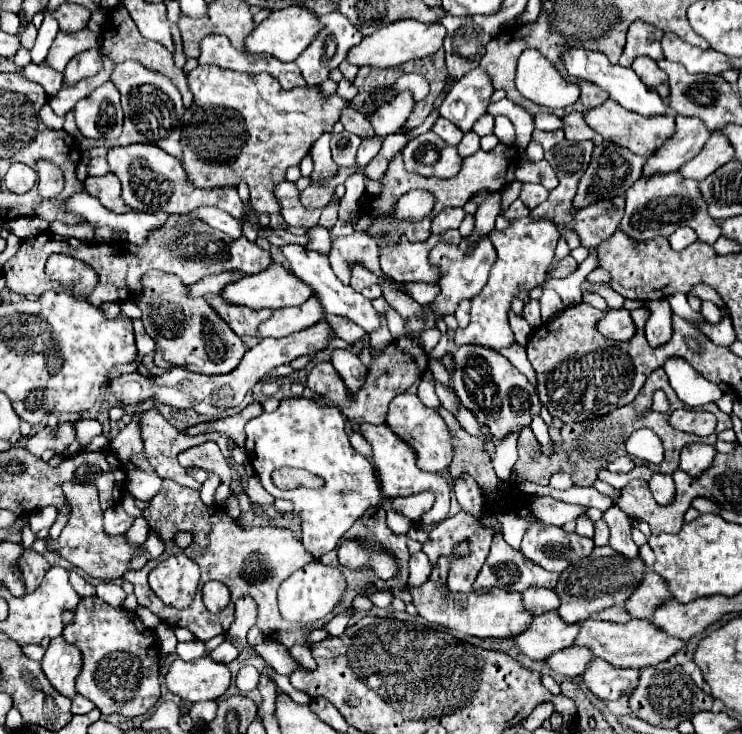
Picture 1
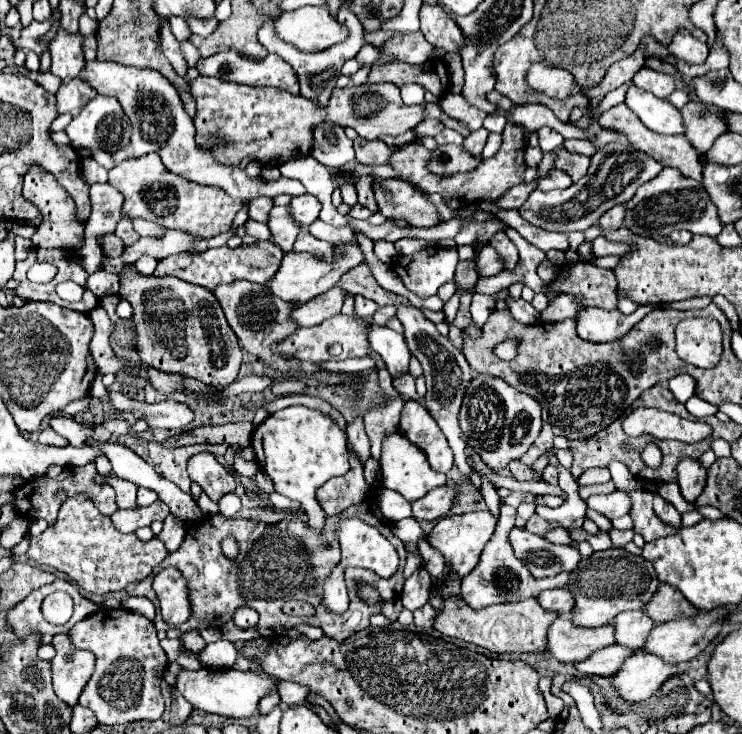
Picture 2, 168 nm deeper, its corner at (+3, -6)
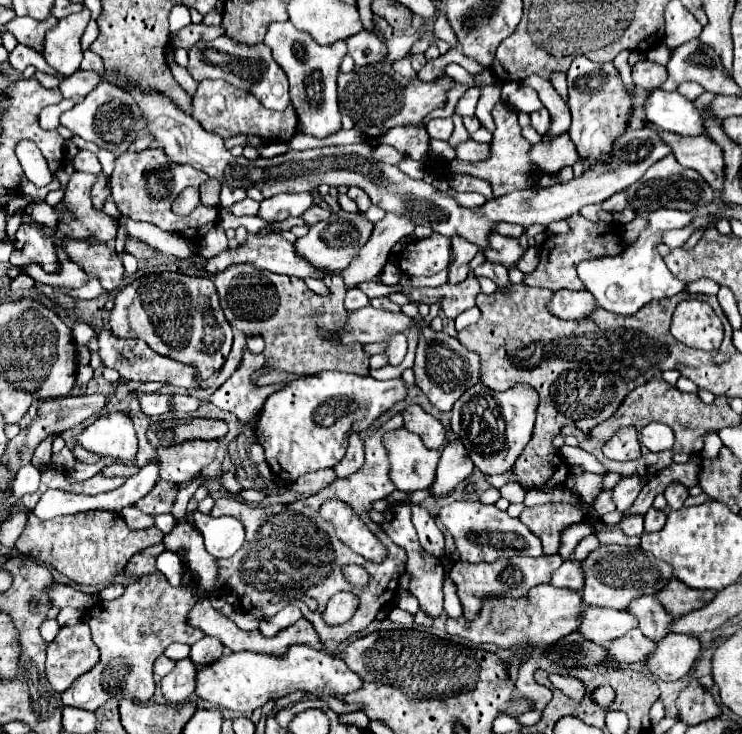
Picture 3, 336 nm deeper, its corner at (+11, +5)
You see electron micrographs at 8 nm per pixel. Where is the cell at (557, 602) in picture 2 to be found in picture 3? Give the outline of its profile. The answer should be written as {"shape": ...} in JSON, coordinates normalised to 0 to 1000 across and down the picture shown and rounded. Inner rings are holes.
{"shape":[[[778,762],[761,764],[751,775],[751,781],[745,783],[743,797],[748,797],[748,800],[764,800],[764,802],[772,802],[772,805],[786,802],[788,786],[786,786],[786,775],[783,775],[783,764],[778,764]]]}

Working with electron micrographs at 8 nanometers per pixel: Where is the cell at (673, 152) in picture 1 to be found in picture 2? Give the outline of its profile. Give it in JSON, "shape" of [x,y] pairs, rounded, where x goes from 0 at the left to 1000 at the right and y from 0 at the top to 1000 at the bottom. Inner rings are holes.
{"shape":[[[923,142],[918,147],[918,158],[923,185],[942,210],[950,210],[961,199],[961,191],[977,180],[977,163],[972,163],[966,153],[945,150],[939,142]]]}

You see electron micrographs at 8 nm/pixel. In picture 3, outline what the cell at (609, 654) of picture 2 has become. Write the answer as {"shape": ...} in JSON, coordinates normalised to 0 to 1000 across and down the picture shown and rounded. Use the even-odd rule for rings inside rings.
{"shape":[[[853,857],[842,868],[826,873],[818,890],[829,903],[867,903],[883,884],[883,873],[872,871],[861,857]]]}

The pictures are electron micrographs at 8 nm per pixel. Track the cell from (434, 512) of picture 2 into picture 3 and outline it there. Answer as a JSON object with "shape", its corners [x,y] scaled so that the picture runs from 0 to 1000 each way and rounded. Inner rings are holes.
{"shape":[[[621,601],[600,604],[581,672],[586,677],[594,677],[597,672],[613,666],[616,658],[627,655],[635,647],[635,642],[637,642],[637,631],[627,606]]]}

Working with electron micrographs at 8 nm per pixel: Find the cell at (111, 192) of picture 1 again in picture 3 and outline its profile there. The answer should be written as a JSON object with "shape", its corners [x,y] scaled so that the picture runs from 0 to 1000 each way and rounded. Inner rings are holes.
{"shape":[[[136,238],[133,247],[131,247],[131,252],[125,252],[125,260],[123,260],[125,282],[128,285],[136,285],[144,268],[147,268],[147,244],[142,238]]]}

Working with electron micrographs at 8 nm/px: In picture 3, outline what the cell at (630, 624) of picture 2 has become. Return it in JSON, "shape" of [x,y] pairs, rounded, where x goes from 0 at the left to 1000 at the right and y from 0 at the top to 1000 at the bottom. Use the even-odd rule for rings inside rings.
{"shape":[[[858,813],[858,819],[853,819],[845,832],[861,843],[861,857],[869,862],[869,868],[891,873],[899,862],[904,862],[910,843],[883,813]]]}

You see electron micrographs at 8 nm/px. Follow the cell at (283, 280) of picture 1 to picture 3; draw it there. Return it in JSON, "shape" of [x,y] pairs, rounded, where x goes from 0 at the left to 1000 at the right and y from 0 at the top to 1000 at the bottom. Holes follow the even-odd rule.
{"shape":[[[454,287],[454,290],[446,290],[443,298],[419,307],[416,317],[400,326],[398,334],[400,334],[400,342],[406,342],[408,350],[414,350],[414,356],[422,356],[422,361],[433,361],[435,366],[462,369],[481,350],[481,345],[495,331],[500,317],[503,317],[503,304],[495,301],[492,290]]]}

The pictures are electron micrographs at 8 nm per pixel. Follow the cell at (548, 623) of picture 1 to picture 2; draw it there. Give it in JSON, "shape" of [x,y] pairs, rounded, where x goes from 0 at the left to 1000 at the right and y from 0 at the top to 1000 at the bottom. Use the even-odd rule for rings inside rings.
{"shape":[[[753,839],[737,858],[737,886],[735,894],[751,902],[778,902],[788,899],[799,886],[826,877],[826,850],[813,850],[805,856],[778,856],[764,839]]]}

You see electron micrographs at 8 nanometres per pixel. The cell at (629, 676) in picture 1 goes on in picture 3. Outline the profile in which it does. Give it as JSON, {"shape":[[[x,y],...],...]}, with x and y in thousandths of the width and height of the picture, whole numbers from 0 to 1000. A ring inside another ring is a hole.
{"shape":[[[902,862],[885,876],[885,890],[875,895],[872,909],[894,928],[912,928],[923,922],[945,890],[945,871],[934,865]]]}

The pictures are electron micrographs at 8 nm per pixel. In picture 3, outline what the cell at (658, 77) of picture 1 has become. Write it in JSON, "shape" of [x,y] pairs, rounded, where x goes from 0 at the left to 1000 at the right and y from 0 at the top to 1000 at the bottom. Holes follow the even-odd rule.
{"shape":[[[858,83],[853,89],[853,113],[864,121],[885,121],[899,110],[899,99],[894,89],[880,83]]]}

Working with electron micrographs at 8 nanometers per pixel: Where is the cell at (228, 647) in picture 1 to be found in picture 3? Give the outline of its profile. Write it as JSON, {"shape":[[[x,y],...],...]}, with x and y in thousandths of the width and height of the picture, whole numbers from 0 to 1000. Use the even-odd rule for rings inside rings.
{"shape":[[[274,868],[263,879],[257,879],[257,901],[268,909],[276,909],[298,898],[301,887],[303,881],[298,879],[298,873],[292,873],[290,868]]]}

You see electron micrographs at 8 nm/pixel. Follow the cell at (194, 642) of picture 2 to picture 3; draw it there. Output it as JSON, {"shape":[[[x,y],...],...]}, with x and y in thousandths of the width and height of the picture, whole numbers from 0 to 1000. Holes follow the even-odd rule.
{"shape":[[[214,778],[193,783],[182,792],[185,794],[168,800],[168,808],[160,816],[133,819],[123,832],[117,832],[115,849],[123,854],[125,873],[136,887],[136,901],[120,917],[98,928],[88,944],[82,944],[88,963],[128,969],[147,950],[179,950],[195,958],[209,941],[209,898],[236,873],[260,879],[265,871],[274,871],[274,862],[249,846],[255,830],[268,816],[265,802],[230,800]]]}

